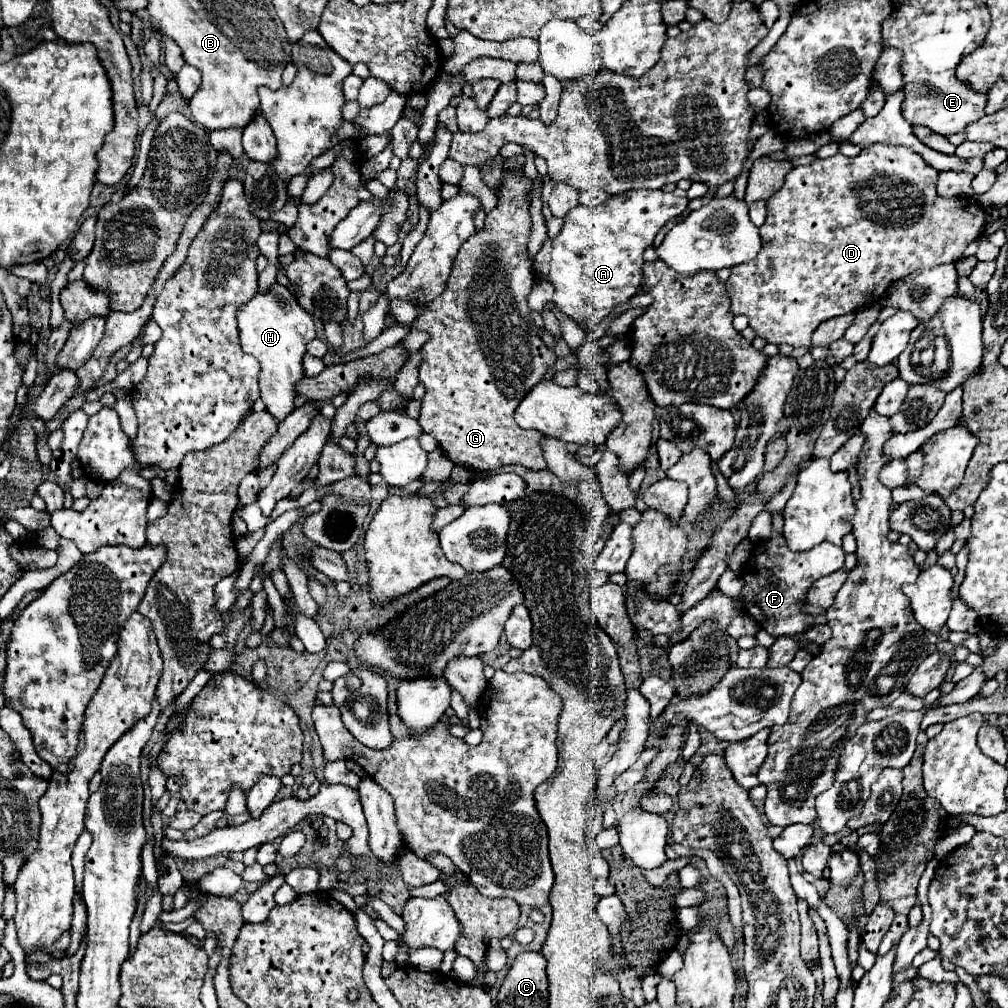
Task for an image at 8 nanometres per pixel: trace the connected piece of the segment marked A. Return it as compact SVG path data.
M662 189L632 190L623 195L613 195L605 203L595 207L575 207L565 217L561 233L553 239L551 251L551 271L549 281L555 287L553 301L555 305L581 325L595 325L611 313L615 303L627 301L641 287L641 265L643 251L653 243L657 231L675 215L681 215L687 209L689 199L665 193Z

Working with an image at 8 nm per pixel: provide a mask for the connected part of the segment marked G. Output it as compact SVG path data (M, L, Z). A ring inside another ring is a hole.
M523 165L505 171L503 187L499 189L497 207L487 213L485 227L475 231L459 249L445 291L427 303L417 303L417 317L407 323L409 331L429 333L427 343L419 349L419 383L427 389L421 399L419 423L425 433L433 435L441 449L455 465L469 469L495 469L505 463L519 463L529 469L545 469L543 451L539 445L539 431L523 429L515 423L513 411L521 399L543 379L547 369L557 361L557 353L549 349L539 335L539 327L531 319L527 295L535 283L533 259L527 255L531 235L531 195L545 179L525 175Z

